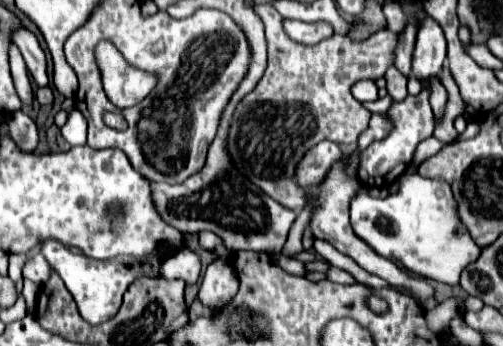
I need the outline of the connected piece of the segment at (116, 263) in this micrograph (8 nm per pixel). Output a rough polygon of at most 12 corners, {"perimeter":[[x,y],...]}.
{"perimeter":[[45,238],[39,252],[93,326],[139,278],[163,278],[163,244],[95,260]]}

